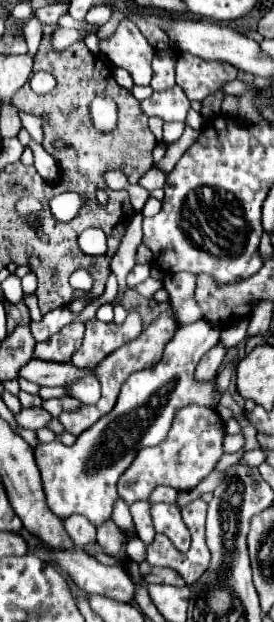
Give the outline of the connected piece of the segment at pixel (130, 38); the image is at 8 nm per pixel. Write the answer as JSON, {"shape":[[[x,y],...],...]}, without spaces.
{"shape":[[[122,19],[118,29],[108,39],[100,41],[100,51],[114,67],[126,69],[136,85],[150,85],[154,49],[132,21]]]}

